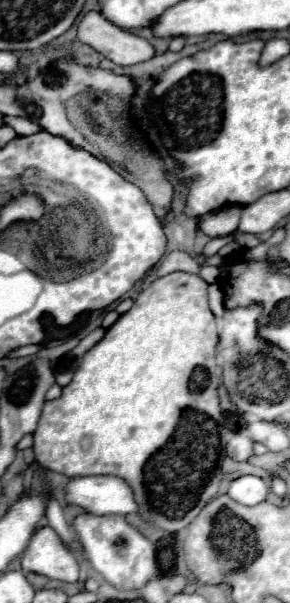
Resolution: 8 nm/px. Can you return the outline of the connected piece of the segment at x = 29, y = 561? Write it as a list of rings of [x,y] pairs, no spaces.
[[[48,526],[48,532],[36,532],[22,558],[24,572],[36,572],[60,582],[78,582],[78,560],[64,548],[60,536]]]

